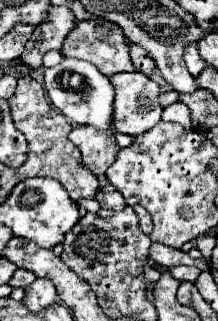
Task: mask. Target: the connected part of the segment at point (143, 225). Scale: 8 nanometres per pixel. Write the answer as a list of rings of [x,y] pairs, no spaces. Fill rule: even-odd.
[[[136,205],[134,211],[136,211],[138,219],[140,219],[140,229],[142,229],[146,235],[150,235],[150,233],[152,233],[152,217],[150,217],[150,213],[148,213],[144,207],[140,207],[140,205]]]

